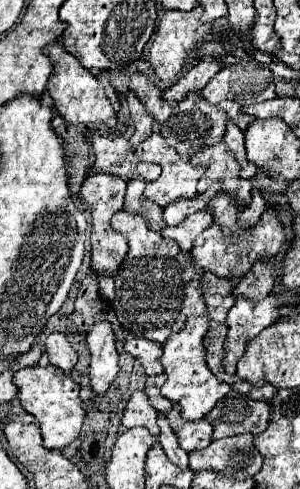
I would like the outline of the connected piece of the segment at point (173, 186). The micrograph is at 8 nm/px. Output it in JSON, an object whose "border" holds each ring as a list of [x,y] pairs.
{"border":[[[158,131],[148,137],[148,161],[158,163],[162,167],[162,175],[158,181],[146,185],[146,199],[166,207],[178,199],[196,197],[196,183],[202,177],[202,169],[192,167],[190,161],[182,161]]]}

